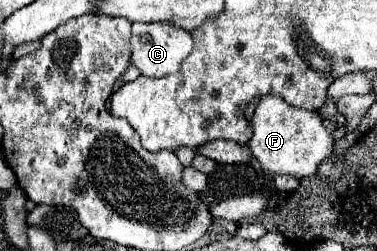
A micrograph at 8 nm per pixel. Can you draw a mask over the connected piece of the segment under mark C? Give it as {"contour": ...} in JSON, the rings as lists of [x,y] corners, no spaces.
{"contour":[[[132,24],[132,64],[140,70],[142,76],[162,78],[180,70],[180,64],[192,50],[192,36],[182,28],[174,28],[170,24]]]}

